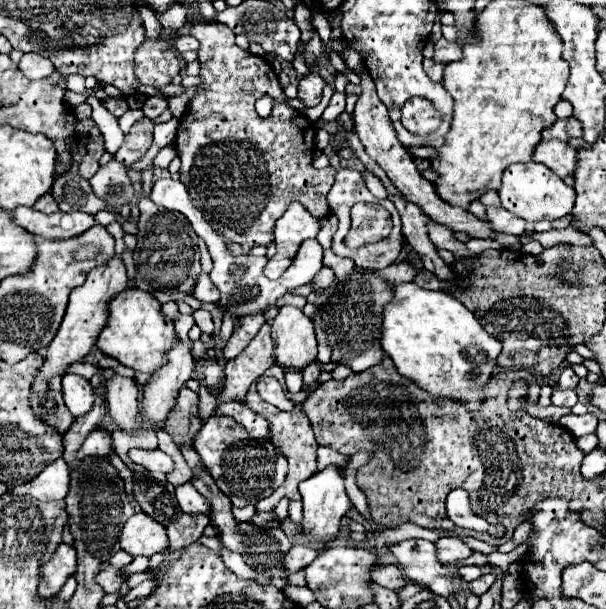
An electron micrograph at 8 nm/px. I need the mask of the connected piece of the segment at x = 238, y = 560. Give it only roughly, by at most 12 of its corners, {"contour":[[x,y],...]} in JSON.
{"contour":[[223,546],[219,556],[223,564],[243,579],[254,580],[257,572],[243,562],[237,552]]}

